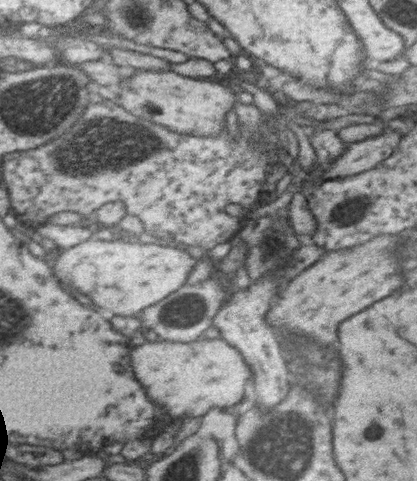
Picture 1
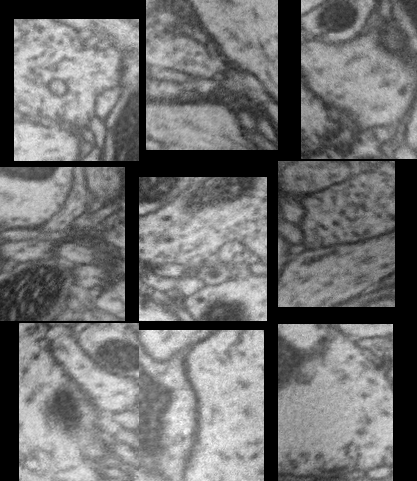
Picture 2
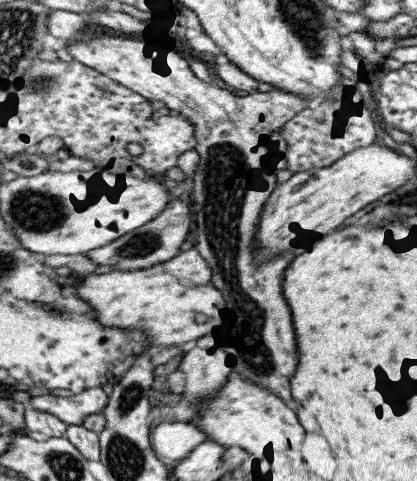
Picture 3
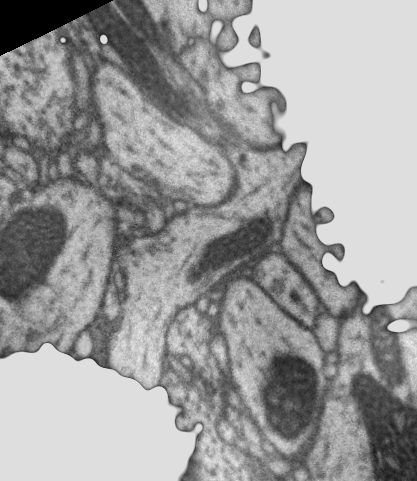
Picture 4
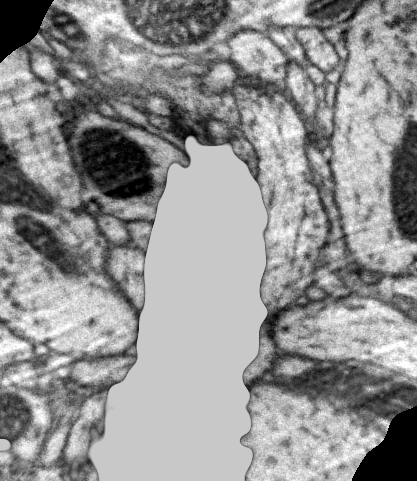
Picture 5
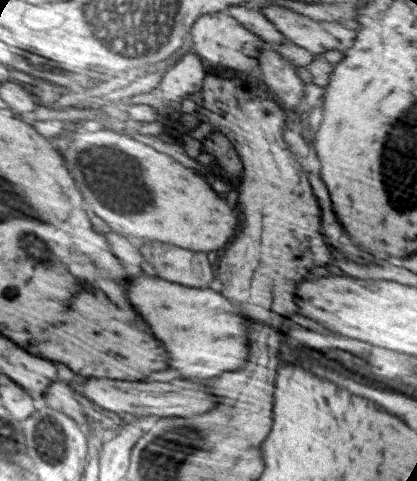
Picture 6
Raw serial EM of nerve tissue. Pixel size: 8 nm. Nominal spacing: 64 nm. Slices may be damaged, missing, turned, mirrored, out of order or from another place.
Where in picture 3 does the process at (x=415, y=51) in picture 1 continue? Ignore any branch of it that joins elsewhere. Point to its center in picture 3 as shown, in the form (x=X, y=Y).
(x=382, y=2)

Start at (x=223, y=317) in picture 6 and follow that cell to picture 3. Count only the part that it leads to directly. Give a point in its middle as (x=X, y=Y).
(x=178, y=302)

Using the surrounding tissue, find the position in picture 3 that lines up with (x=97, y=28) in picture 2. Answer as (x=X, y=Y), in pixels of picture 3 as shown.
(x=172, y=96)

